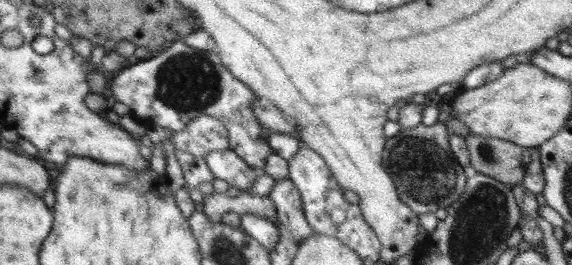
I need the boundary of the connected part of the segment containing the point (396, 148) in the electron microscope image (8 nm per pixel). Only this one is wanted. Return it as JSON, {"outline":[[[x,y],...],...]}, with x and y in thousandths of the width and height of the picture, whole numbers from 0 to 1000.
{"outline":[[[764,460],[753,475],[743,475],[736,464],[722,483],[703,483],[691,513],[675,525],[666,592],[666,626],[685,668],[684,679],[691,694],[691,713],[694,713],[701,755],[719,792],[724,792],[731,815],[734,808],[760,804],[769,785],[767,766],[795,725],[799,642],[811,642],[788,566],[785,517],[780,464]]]}

